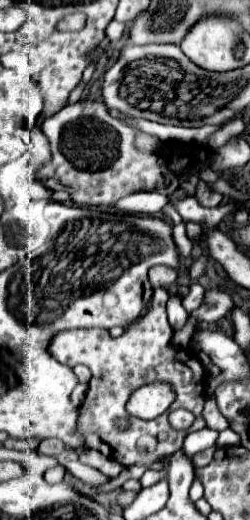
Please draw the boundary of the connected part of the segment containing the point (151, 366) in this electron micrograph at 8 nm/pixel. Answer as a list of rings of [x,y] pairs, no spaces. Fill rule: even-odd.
[[[157,288],[151,298],[151,308],[129,324],[125,332],[117,338],[103,328],[75,328],[75,330],[61,330],[49,340],[49,356],[57,358],[57,362],[65,366],[85,364],[91,370],[87,398],[79,408],[79,432],[85,436],[87,448],[95,448],[101,454],[115,458],[123,466],[145,466],[145,462],[153,462],[153,458],[163,458],[181,450],[183,440],[187,434],[205,428],[203,418],[203,404],[205,404],[205,370],[199,366],[197,354],[189,352],[181,356],[181,350],[173,344],[173,328],[167,320],[165,304],[167,304],[167,290]],[[165,380],[171,382],[177,390],[177,400],[171,408],[159,416],[159,420],[139,420],[131,418],[125,412],[127,396],[141,384]],[[185,408],[193,412],[195,422],[189,430],[175,430],[169,424],[169,412]],[[125,420],[127,428],[119,428],[115,422]]]

